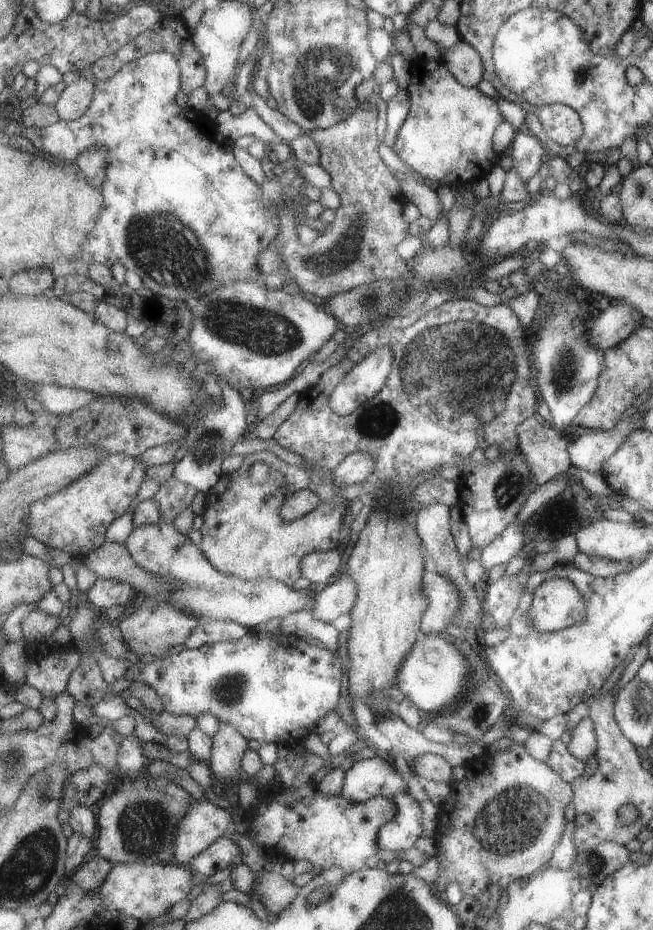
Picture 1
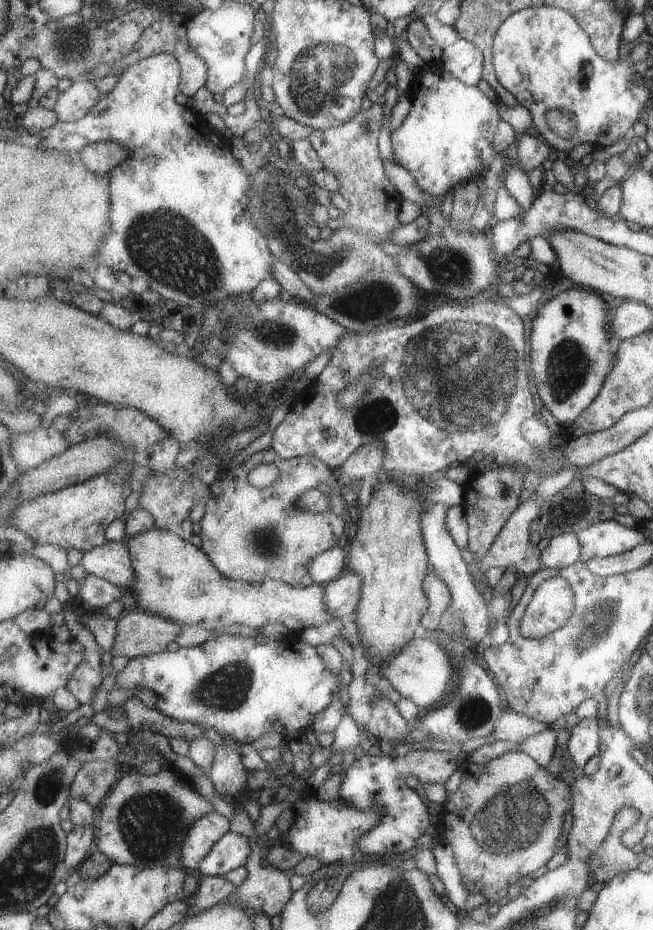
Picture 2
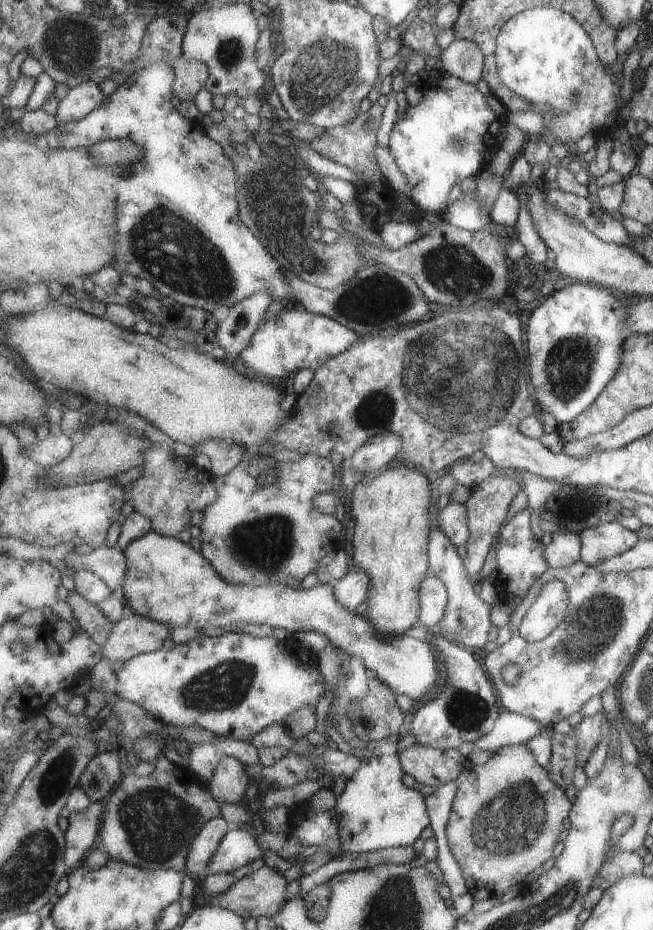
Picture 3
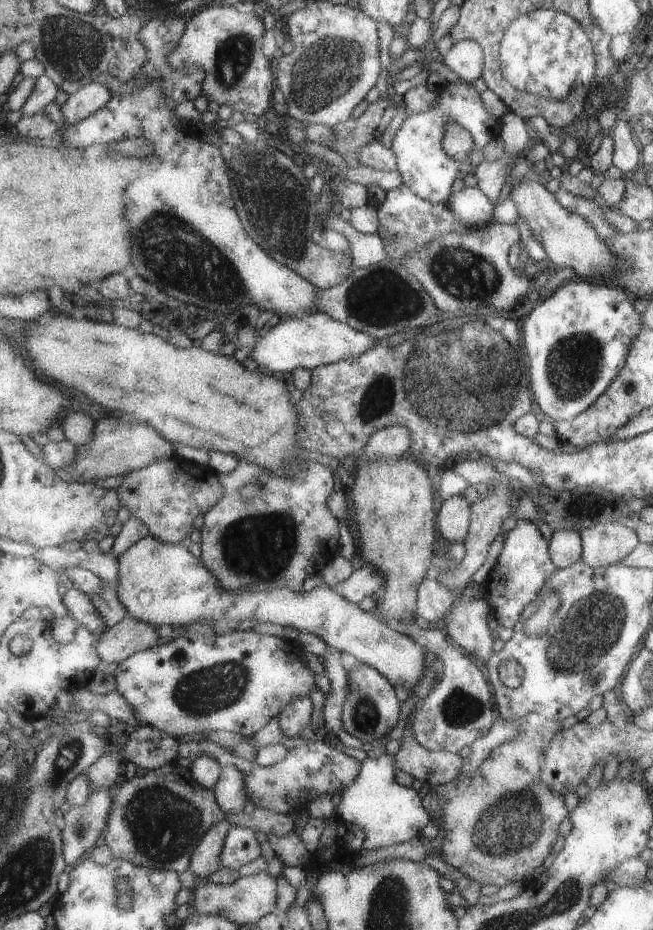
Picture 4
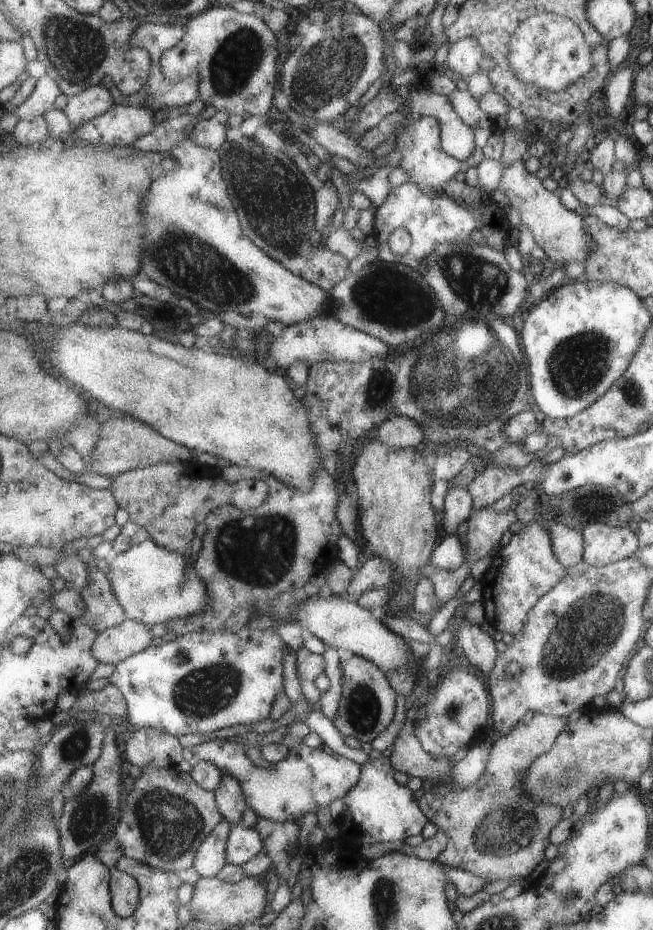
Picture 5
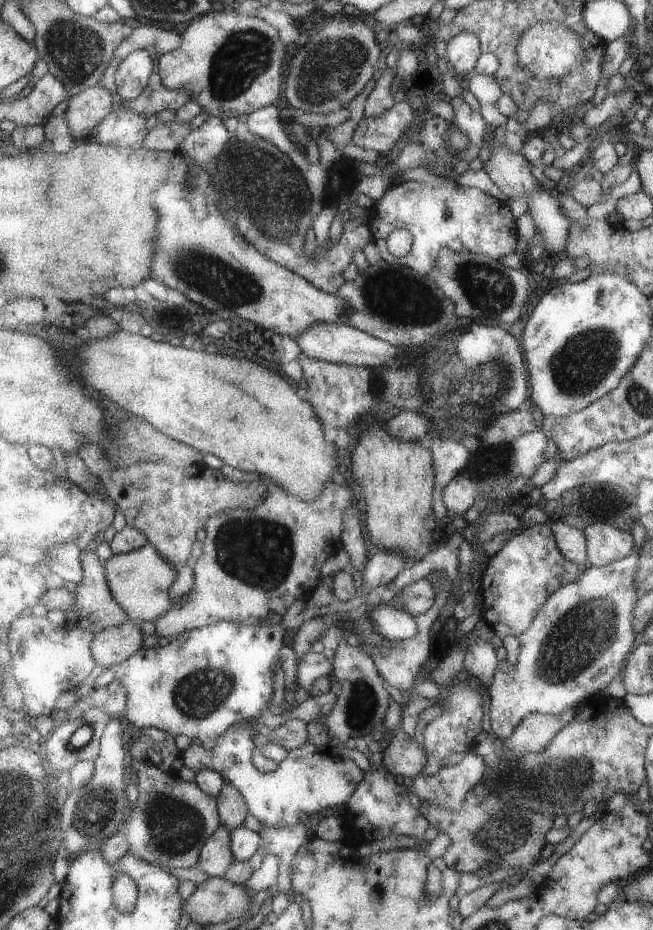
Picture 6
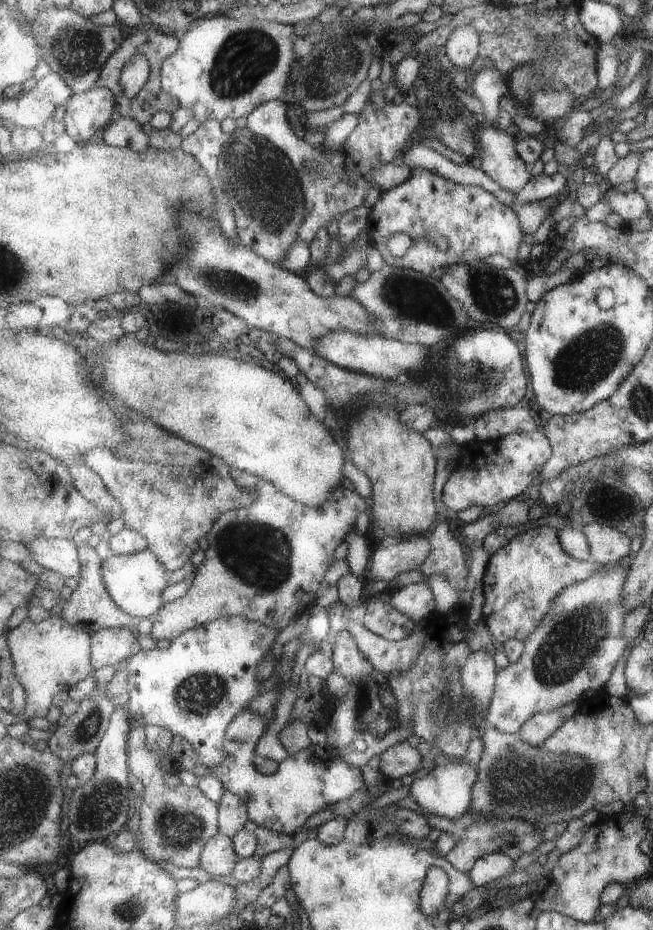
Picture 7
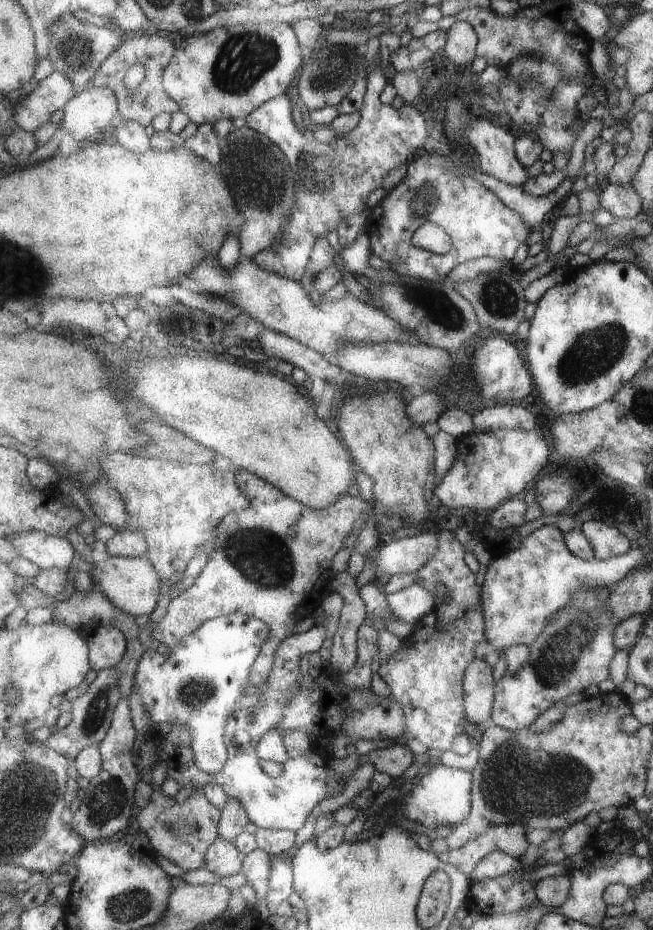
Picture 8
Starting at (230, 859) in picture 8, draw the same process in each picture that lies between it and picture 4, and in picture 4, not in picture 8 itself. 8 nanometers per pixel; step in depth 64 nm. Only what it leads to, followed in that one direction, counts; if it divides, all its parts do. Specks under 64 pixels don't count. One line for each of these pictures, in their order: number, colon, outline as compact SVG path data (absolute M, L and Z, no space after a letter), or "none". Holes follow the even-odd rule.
4: M225 818L223 822L217 822L199 842L193 854L193 864L189 866L189 870L197 876L197 880L209 880L215 872L221 870L221 856L233 826L235 824Z
5: M223 820L199 846L193 868L201 878L217 878L217 874L229 864L227 842L229 842L231 832L233 832L233 824Z
6: M221 824L219 830L203 846L197 868L209 878L223 878L233 862L235 860L231 852L231 830Z
7: M217 834L215 838L211 838L211 842L207 844L205 852L203 852L203 860L201 860L201 870L205 870L209 876L219 874L219 876L231 876L237 868L237 864L241 862L241 856L237 854L235 846L233 846L233 838L227 834Z

